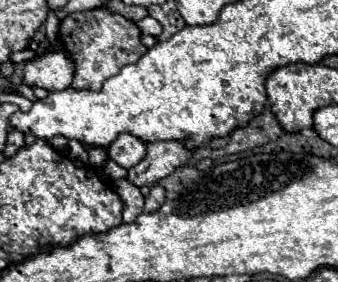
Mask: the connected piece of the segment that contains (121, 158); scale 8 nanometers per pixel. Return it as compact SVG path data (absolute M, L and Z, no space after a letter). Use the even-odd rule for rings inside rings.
M122 133L106 149L106 153L114 163L118 163L124 169L130 169L146 155L146 145L138 137L130 135L130 133Z

